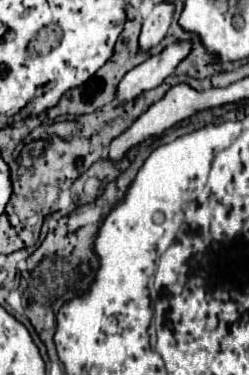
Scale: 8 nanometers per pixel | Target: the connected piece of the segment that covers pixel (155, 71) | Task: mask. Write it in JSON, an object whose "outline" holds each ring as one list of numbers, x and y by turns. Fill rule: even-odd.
{"outline":[[180,41,174,45,168,45,160,55,154,55,154,57,146,59,144,63,140,63,138,67,134,67,132,71,128,71,116,89,118,105,124,105,132,99,136,99,138,95,142,95,144,91,158,87,168,75,174,73,174,67,188,53,190,53,190,43]]}

